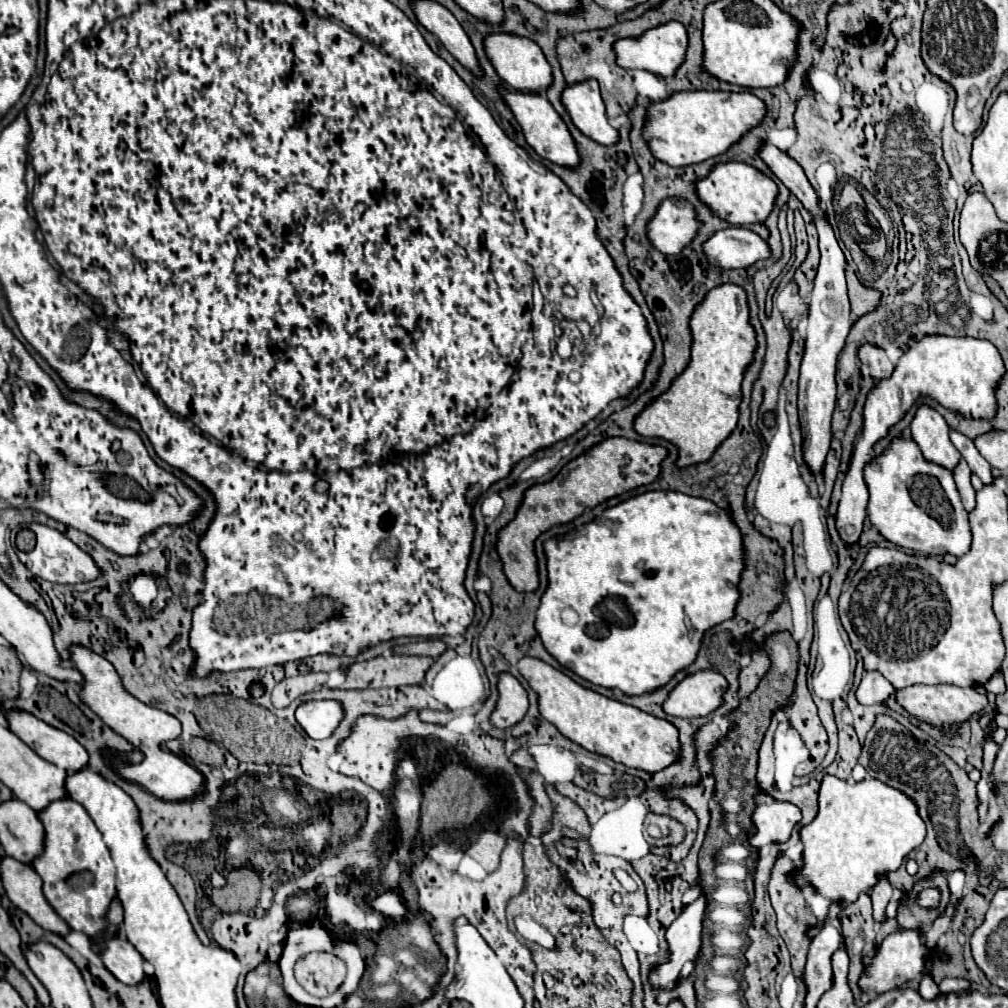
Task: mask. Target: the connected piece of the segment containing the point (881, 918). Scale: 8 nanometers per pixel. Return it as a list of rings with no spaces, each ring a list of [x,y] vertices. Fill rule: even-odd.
[[[879,874],[877,884],[871,889],[870,898],[873,907],[873,920],[876,923],[885,922],[885,909],[891,900],[893,888],[887,876]]]

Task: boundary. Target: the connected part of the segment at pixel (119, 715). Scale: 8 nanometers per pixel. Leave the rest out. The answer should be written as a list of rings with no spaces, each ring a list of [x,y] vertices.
[[[73,646],[71,648],[73,656],[71,662],[77,666],[77,670],[85,676],[83,688],[79,690],[81,700],[97,714],[101,716],[101,720],[113,728],[117,734],[121,734],[123,738],[127,738],[135,748],[143,750],[149,746],[161,746],[173,738],[177,738],[181,734],[181,722],[169,714],[163,712],[159,708],[147,706],[143,702],[139,702],[137,698],[133,698],[131,694],[127,694],[127,690],[123,690],[119,676],[115,672],[115,668],[99,654],[83,648],[83,646]]]

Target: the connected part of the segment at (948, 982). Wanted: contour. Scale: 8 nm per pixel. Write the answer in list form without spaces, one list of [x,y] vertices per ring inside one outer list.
[[[945,978],[945,980],[941,980],[939,990],[943,994],[947,994],[947,992],[967,992],[967,990],[971,990],[971,984],[963,978]]]

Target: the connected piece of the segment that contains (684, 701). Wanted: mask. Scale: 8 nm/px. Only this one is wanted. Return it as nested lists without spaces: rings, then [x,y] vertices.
[[[703,670],[685,678],[667,698],[663,710],[669,716],[699,718],[709,716],[723,704],[723,694],[729,682],[719,672]]]

